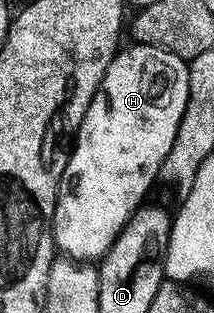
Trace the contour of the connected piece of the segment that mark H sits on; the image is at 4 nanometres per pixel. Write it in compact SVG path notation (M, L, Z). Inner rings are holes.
M143 44L130 46L127 52L126 49L119 51L118 56L112 62L112 66L108 66L108 74L104 78L92 106L88 106L88 114L84 118L78 139L74 141L74 150L70 154L68 170L58 187L58 205L54 219L54 243L60 246L61 251L62 248L66 251L63 253L69 259L77 262L101 262L105 260L106 255L112 250L112 246L120 238L122 231L128 226L130 219L138 213L139 208L147 203L146 195L153 190L154 183L156 185L159 183L164 162L168 158L168 154L172 154L172 146L176 146L176 136L180 134L180 124L184 122L184 114L188 110L189 102L190 65L187 61L181 60L179 56L171 52Z

